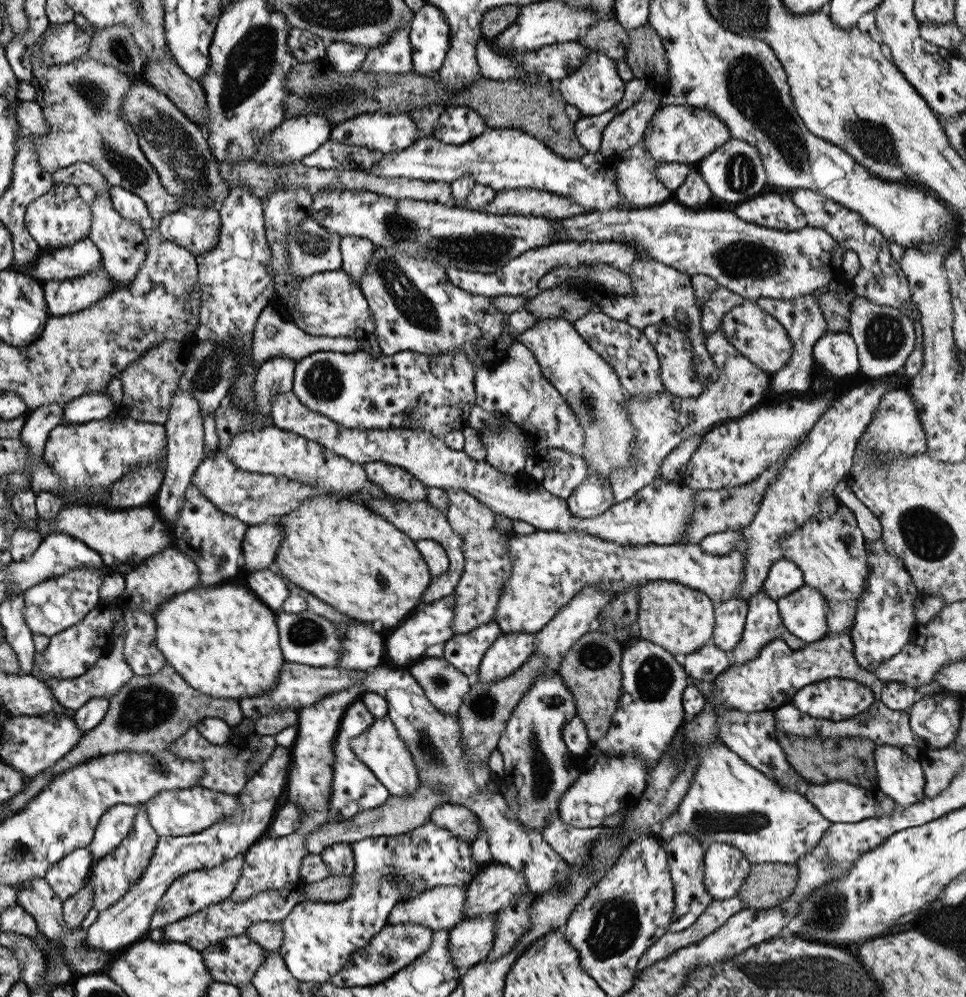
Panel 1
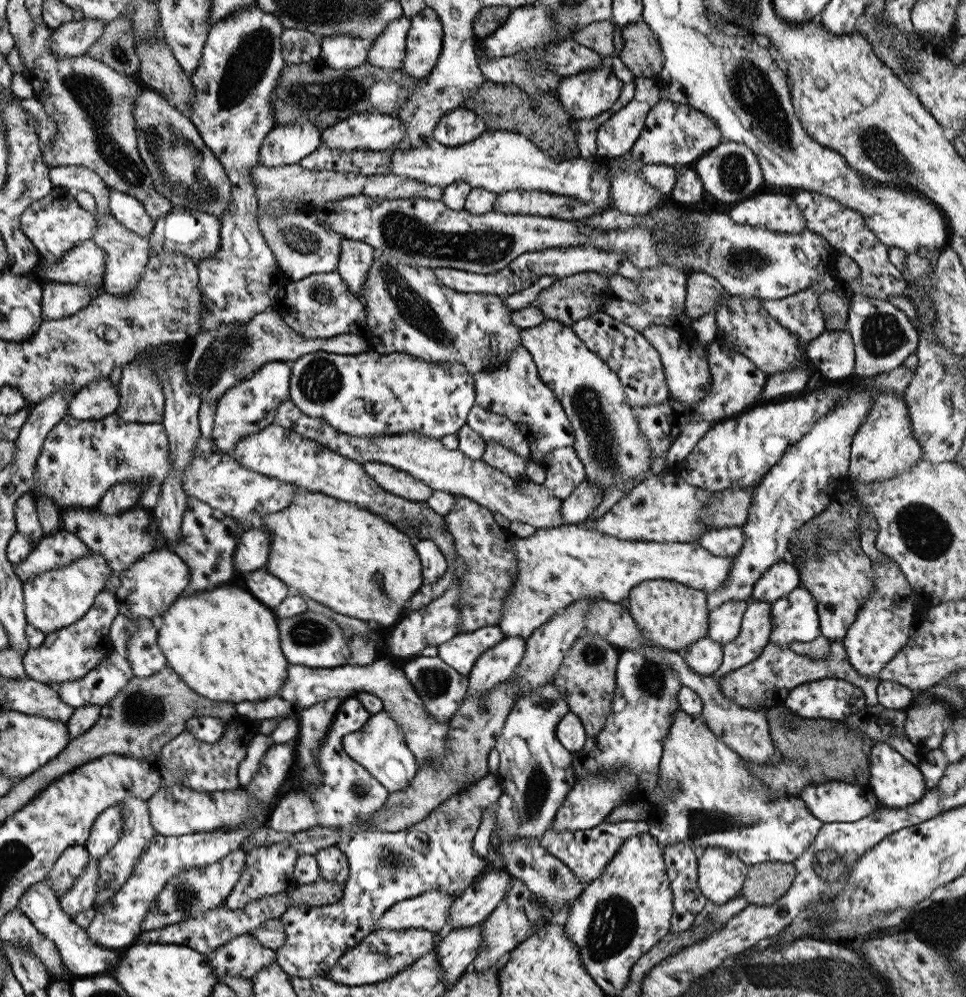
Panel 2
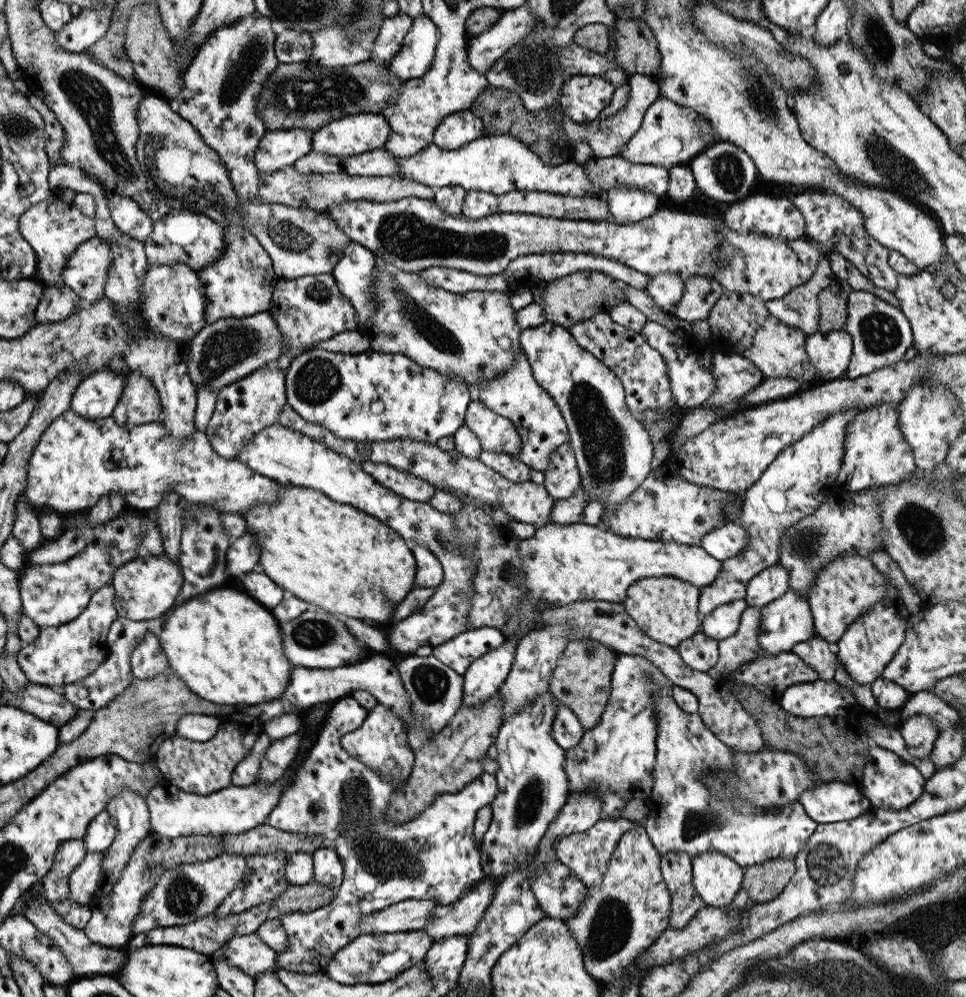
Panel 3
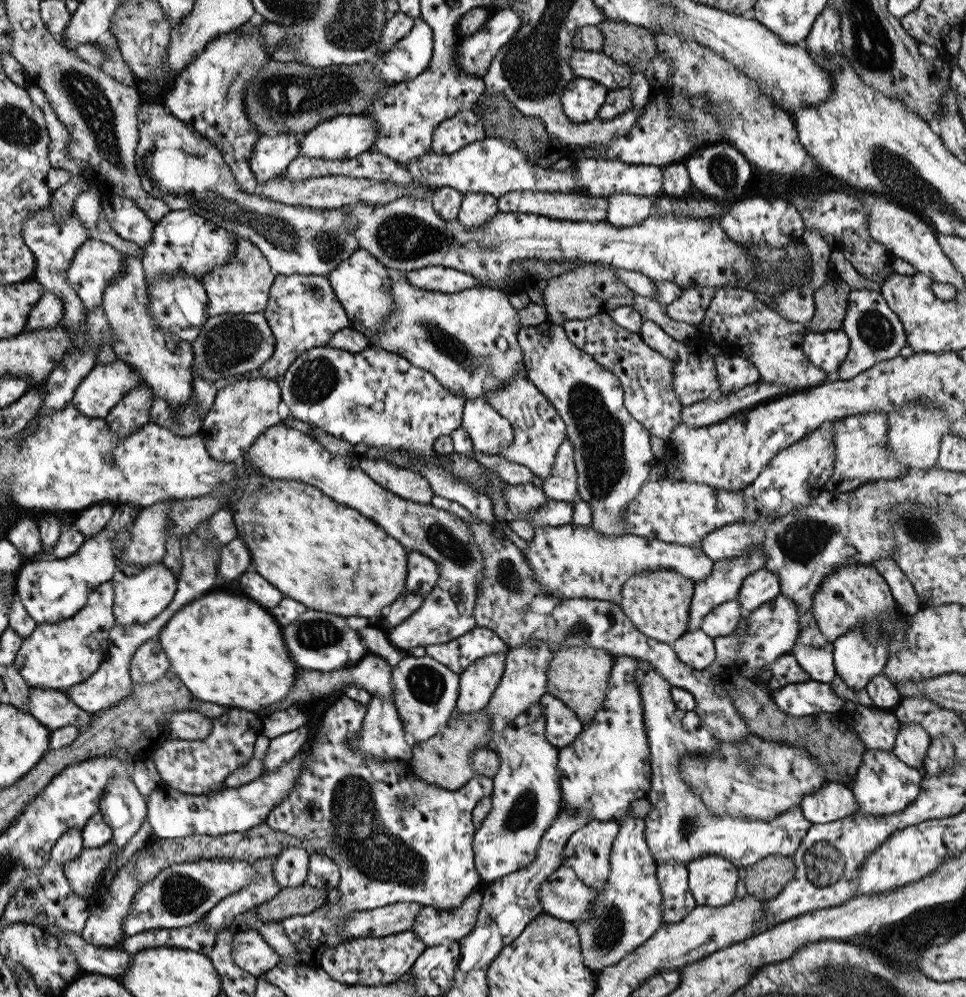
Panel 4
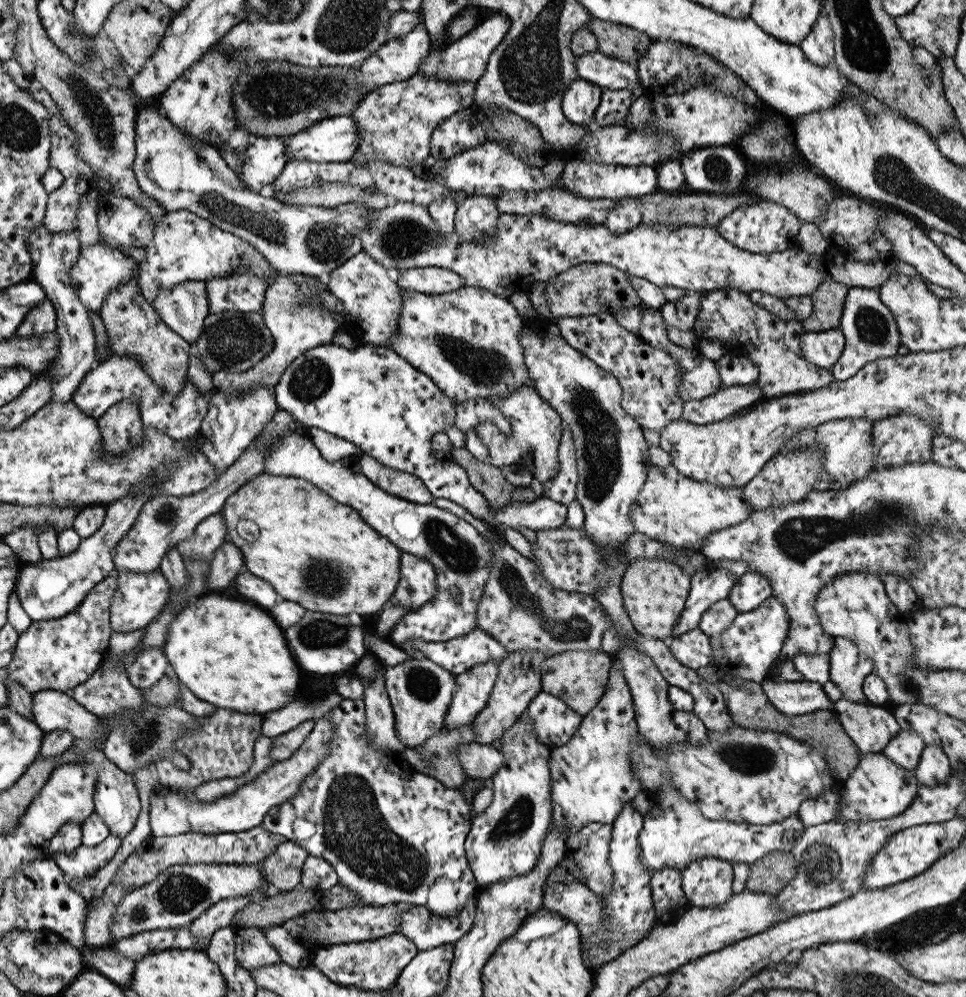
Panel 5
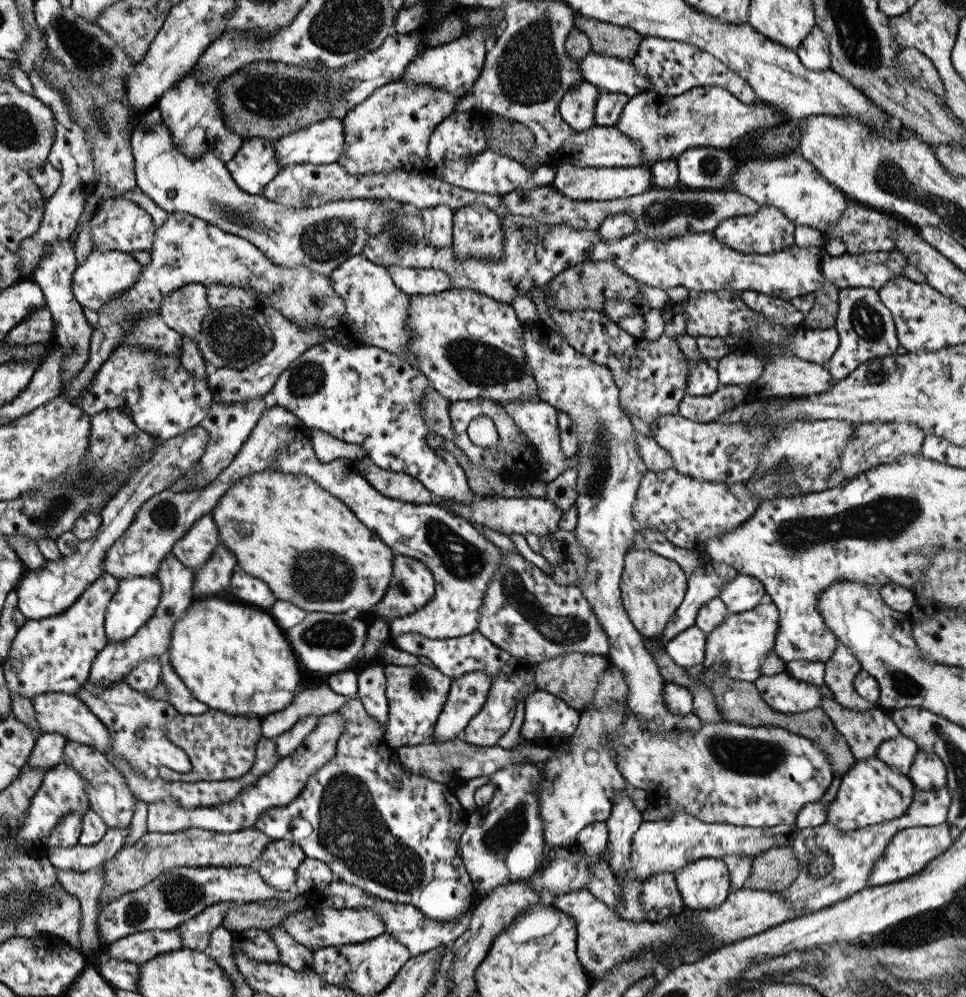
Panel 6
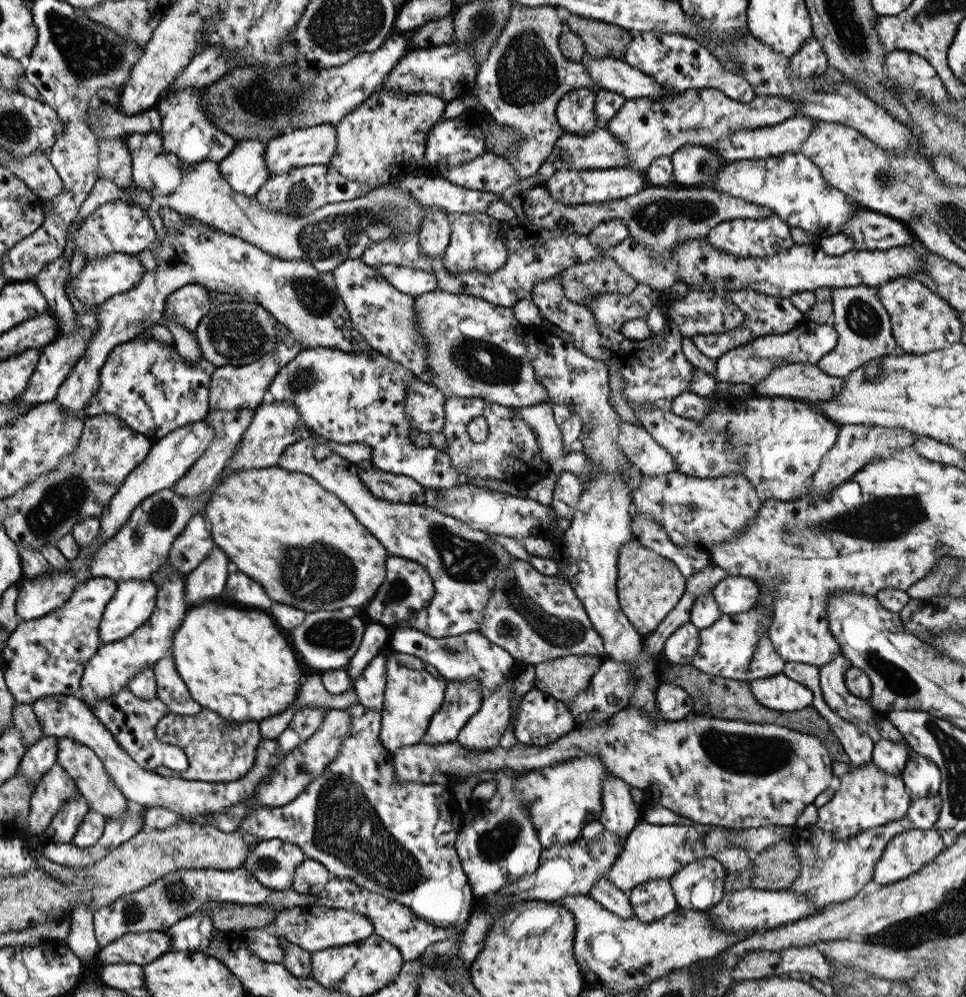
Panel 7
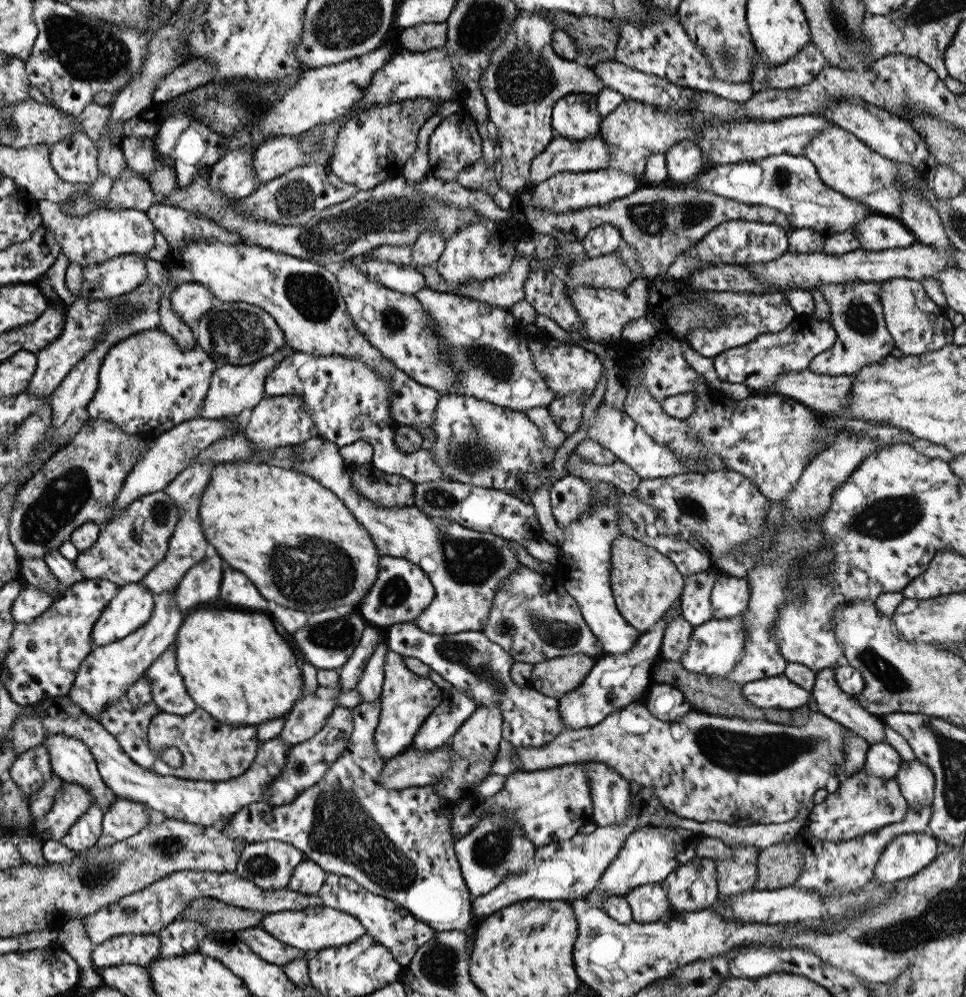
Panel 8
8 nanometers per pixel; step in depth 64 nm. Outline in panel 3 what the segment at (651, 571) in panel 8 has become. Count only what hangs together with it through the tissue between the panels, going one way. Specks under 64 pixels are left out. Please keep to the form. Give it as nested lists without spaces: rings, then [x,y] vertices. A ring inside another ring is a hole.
[[[671,576],[639,578],[627,586],[622,600],[624,611],[637,623],[641,632],[665,646],[675,649],[679,642],[700,631],[701,619],[697,618],[699,589],[689,582]]]

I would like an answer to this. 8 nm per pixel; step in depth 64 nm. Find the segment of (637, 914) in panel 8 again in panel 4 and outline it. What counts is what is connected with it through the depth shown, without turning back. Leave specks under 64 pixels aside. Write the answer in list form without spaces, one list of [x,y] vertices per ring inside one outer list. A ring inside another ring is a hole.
[[[685,862],[658,864],[655,868],[655,877],[661,889],[661,909],[663,909],[663,922],[677,924],[689,910],[697,906],[695,897],[689,893],[687,887],[687,867]]]

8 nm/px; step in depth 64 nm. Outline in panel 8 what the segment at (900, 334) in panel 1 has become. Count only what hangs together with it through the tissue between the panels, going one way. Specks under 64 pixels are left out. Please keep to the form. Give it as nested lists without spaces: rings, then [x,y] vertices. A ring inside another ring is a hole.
[[[851,282],[820,285],[817,287],[829,306],[829,324],[835,331],[835,343],[829,351],[817,354],[806,367],[816,374],[827,377],[853,376],[857,370],[869,363],[877,363],[893,350],[894,344],[885,326],[882,307],[878,303],[879,284]]]

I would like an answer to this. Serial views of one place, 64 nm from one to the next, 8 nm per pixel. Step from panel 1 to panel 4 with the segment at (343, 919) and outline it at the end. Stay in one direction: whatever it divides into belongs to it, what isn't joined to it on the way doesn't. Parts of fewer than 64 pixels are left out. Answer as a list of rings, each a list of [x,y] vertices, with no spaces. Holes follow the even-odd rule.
[[[345,696],[337,697],[325,711],[316,738],[302,765],[301,773],[294,781],[288,796],[268,812],[264,822],[270,829],[302,837],[307,845],[313,845],[313,852],[325,854],[339,870],[338,890],[341,892],[335,904],[325,904],[309,914],[293,915],[278,923],[295,948],[293,957],[280,957],[287,966],[301,968],[318,967],[318,959],[325,950],[341,944],[339,937],[341,918],[351,912],[371,910],[396,902],[415,902],[435,909],[453,909],[465,897],[481,886],[475,871],[474,855],[471,846],[475,826],[471,812],[475,804],[492,794],[492,781],[485,776],[473,776],[458,790],[447,791],[440,787],[425,785],[422,781],[410,781],[410,768],[407,763],[375,763],[358,754],[350,744],[356,740],[361,729],[366,707]]]

